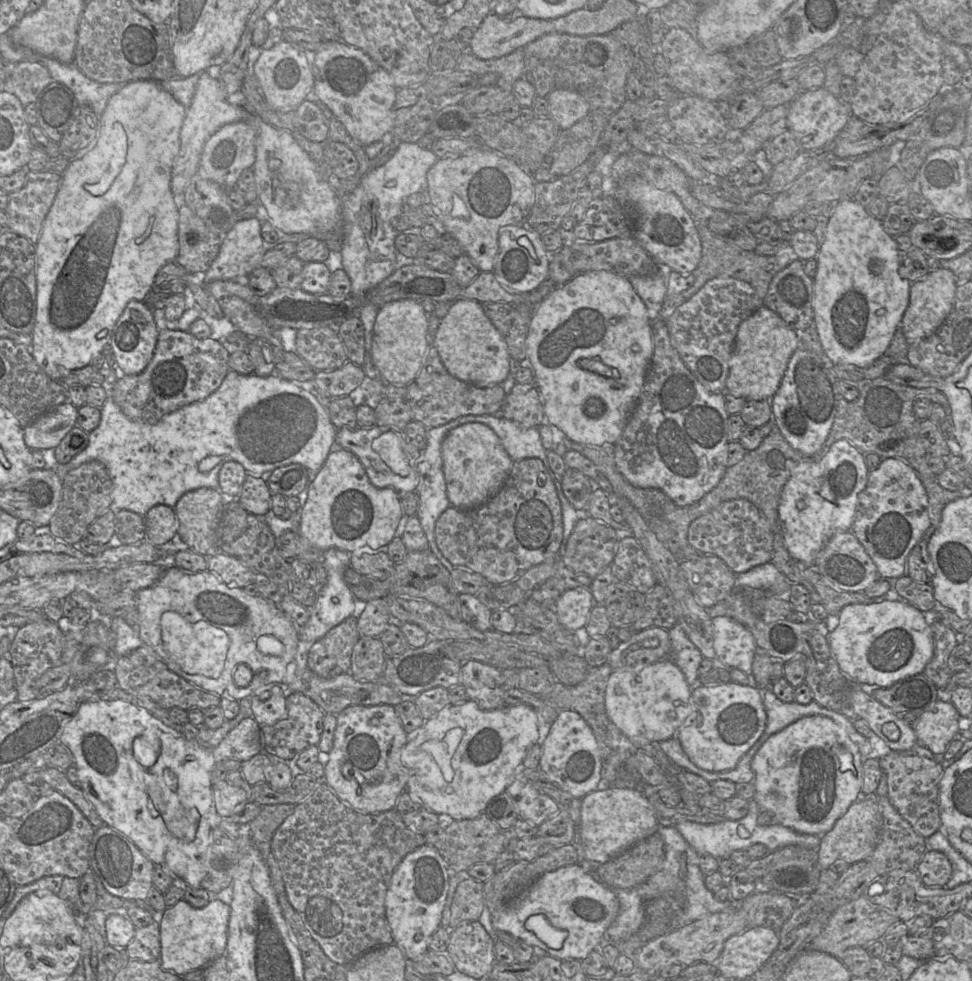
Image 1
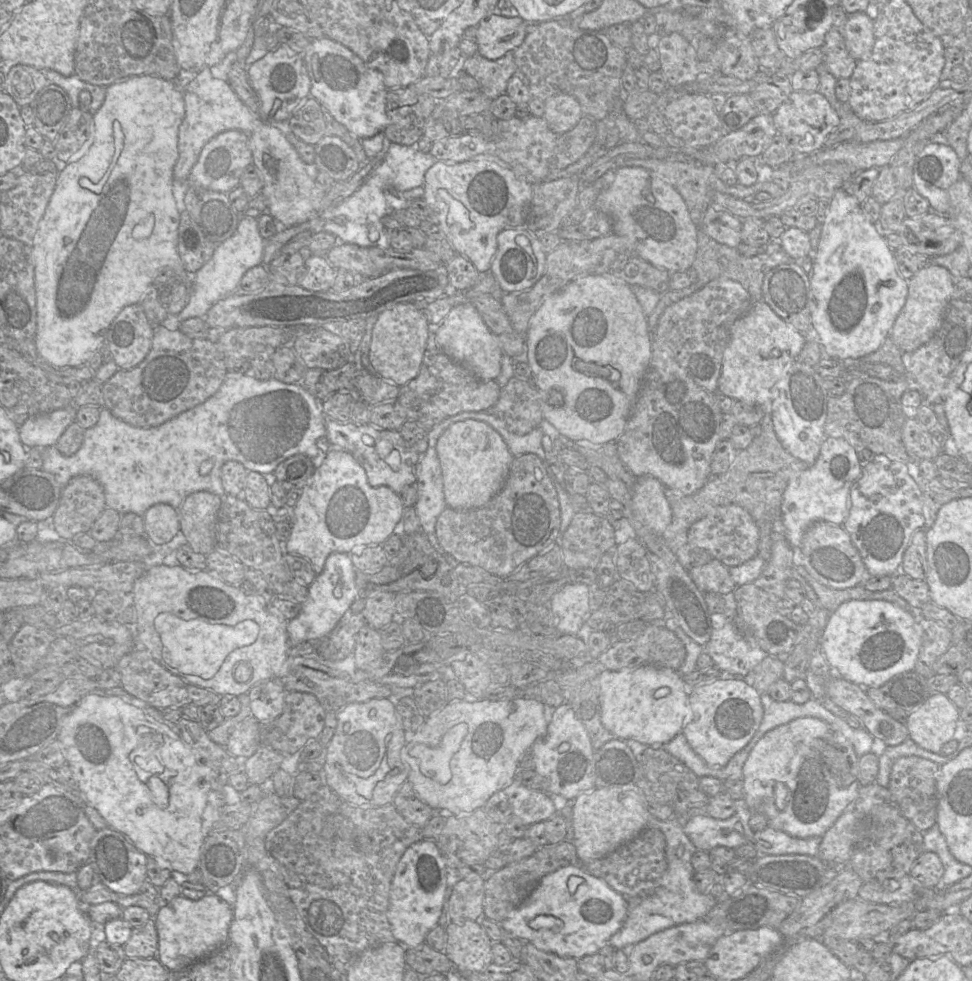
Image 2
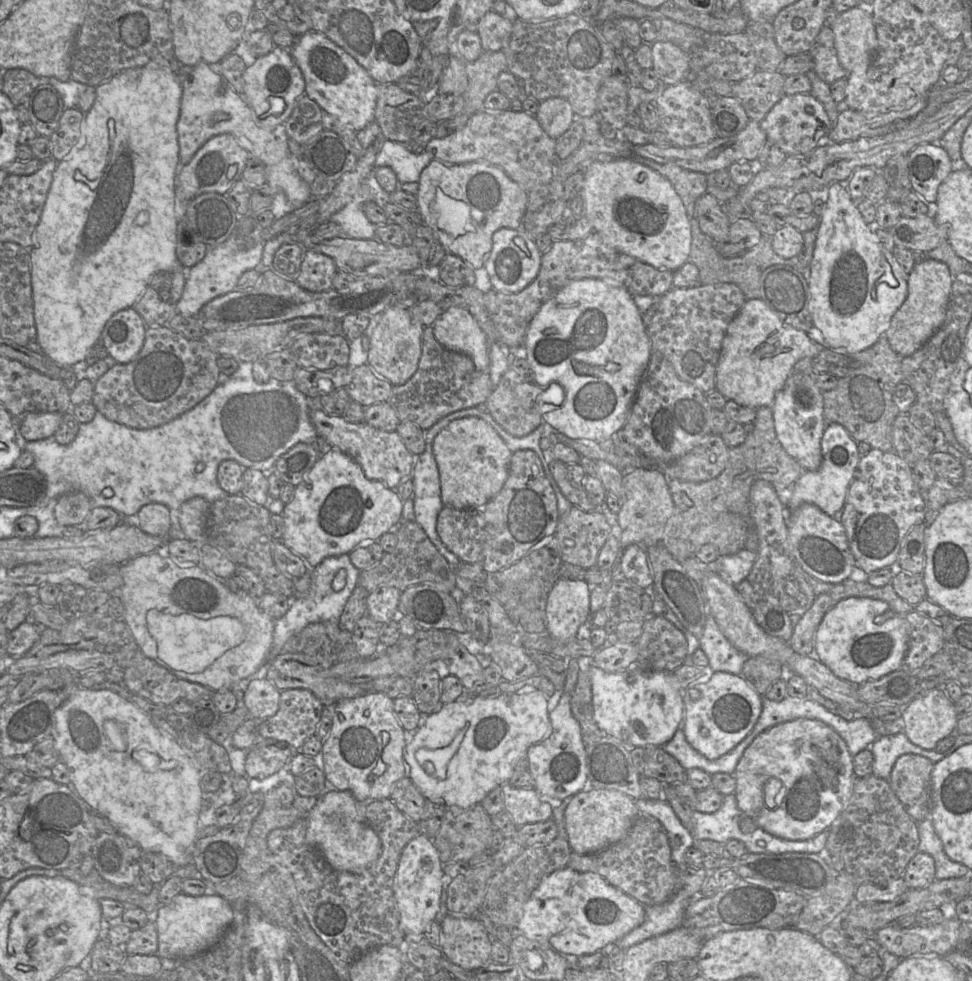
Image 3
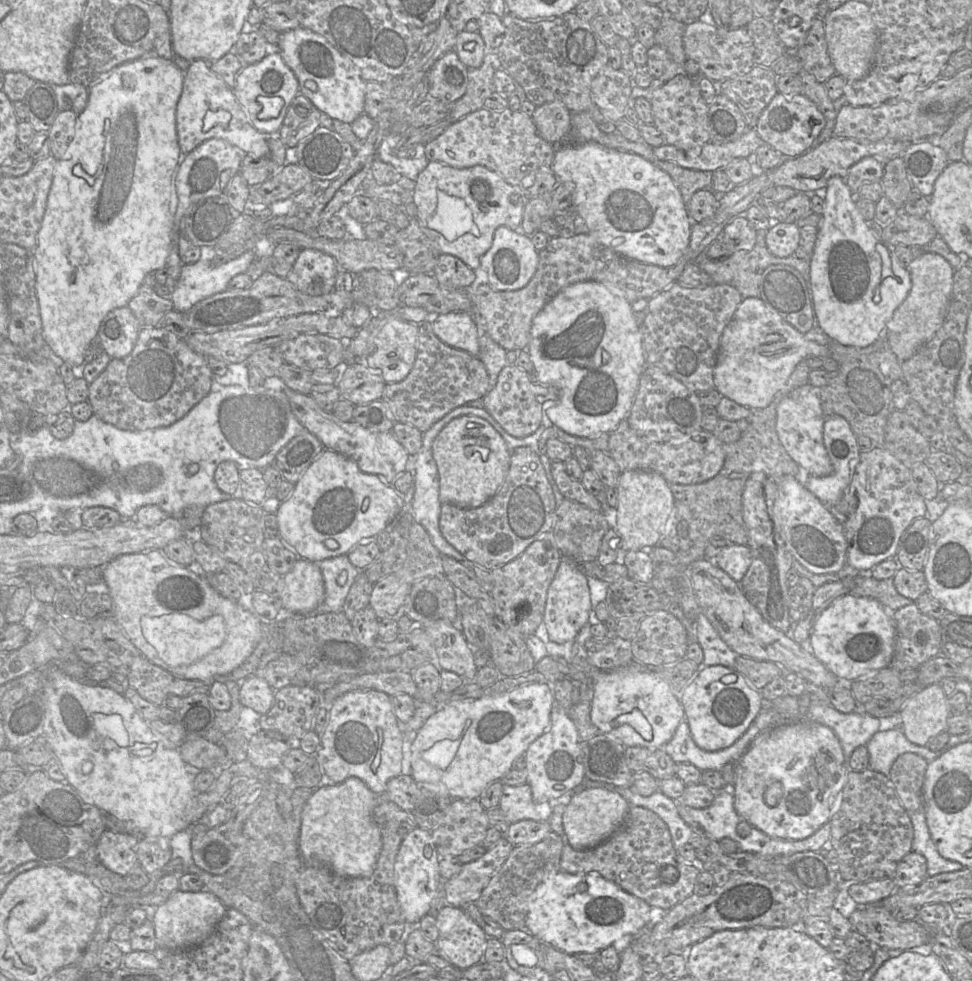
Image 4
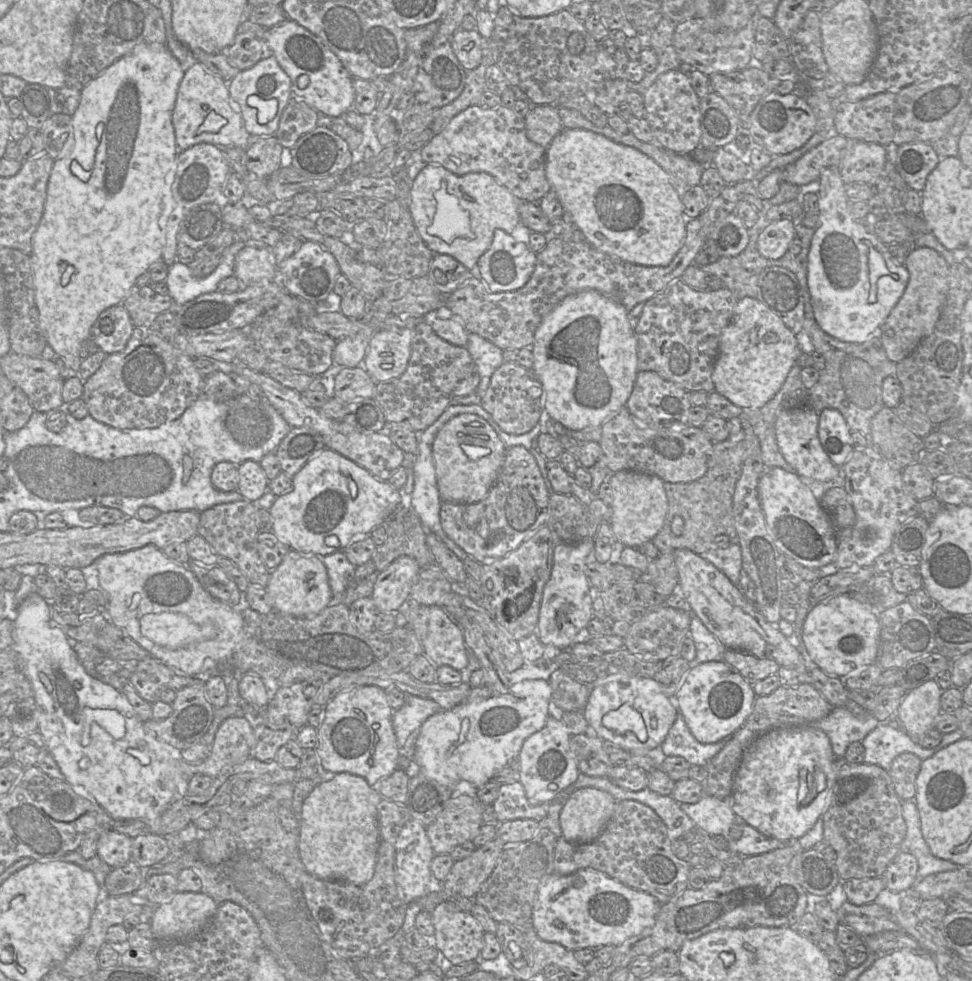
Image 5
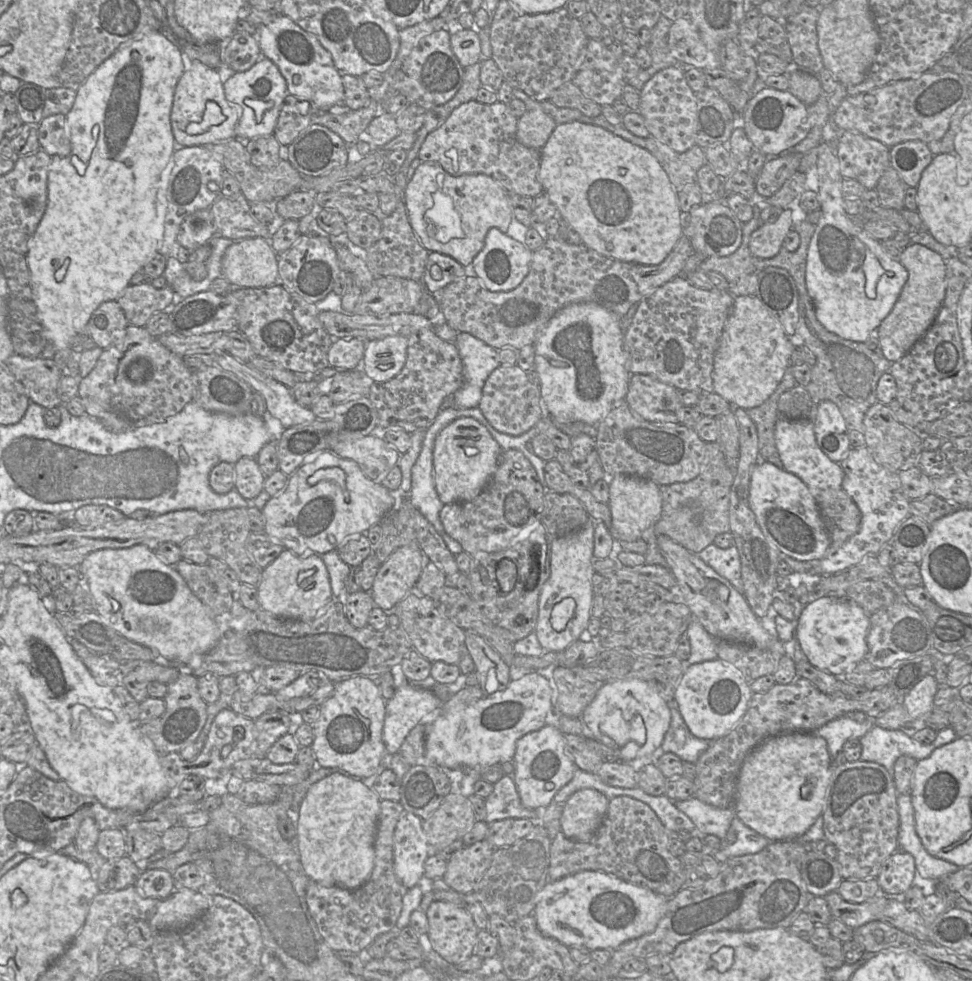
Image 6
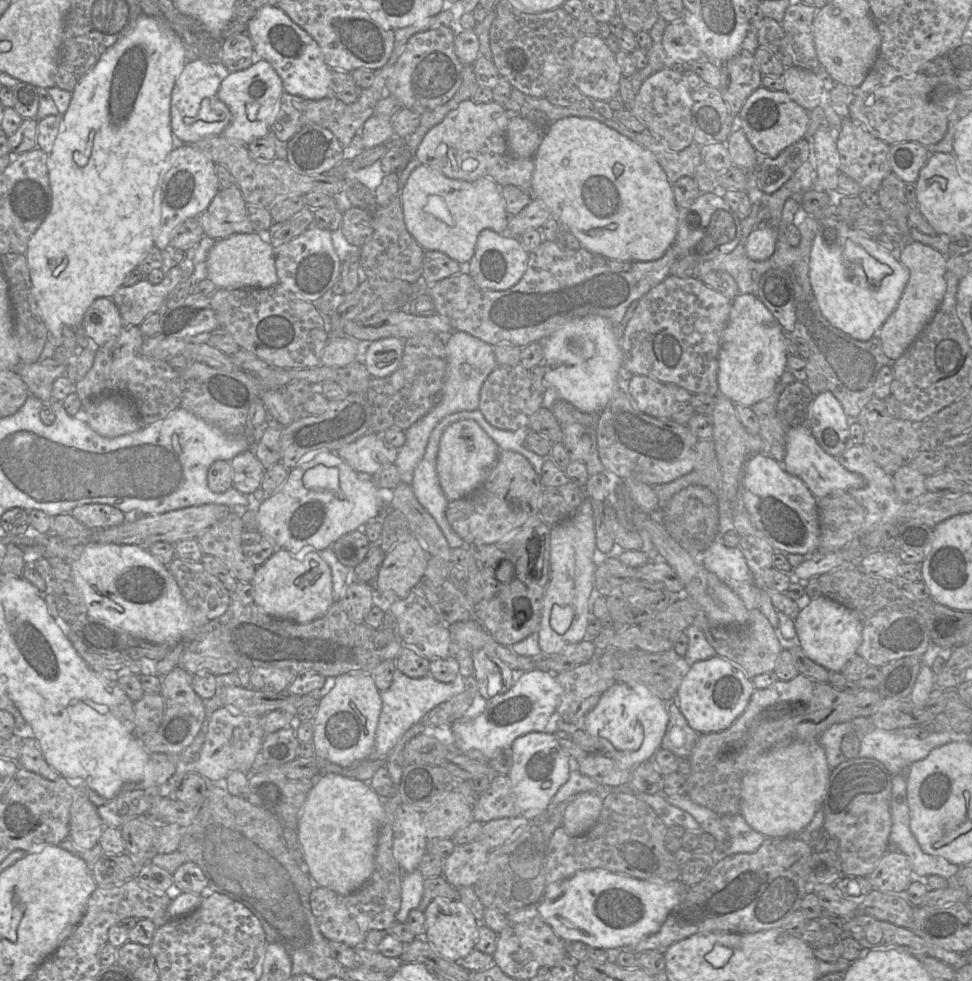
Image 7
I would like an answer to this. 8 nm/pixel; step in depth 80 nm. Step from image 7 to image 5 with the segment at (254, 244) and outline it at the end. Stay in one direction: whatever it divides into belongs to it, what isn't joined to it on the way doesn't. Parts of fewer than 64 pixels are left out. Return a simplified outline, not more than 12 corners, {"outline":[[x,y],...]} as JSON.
{"outline":[[244,246],[234,274],[243,286],[278,280],[268,247]]}

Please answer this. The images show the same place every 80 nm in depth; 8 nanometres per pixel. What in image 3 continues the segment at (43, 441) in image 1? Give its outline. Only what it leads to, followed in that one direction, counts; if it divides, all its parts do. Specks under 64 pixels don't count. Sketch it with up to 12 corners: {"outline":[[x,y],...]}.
{"outline":[[28,413],[19,421],[27,441],[54,436],[62,414]]}

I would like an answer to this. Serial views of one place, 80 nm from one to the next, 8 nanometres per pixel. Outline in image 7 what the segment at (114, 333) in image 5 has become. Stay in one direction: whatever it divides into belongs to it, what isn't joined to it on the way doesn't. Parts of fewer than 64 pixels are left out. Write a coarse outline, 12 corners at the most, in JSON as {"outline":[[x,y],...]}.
{"outline":[[110,298],[96,299],[81,325],[99,347],[123,328]]}

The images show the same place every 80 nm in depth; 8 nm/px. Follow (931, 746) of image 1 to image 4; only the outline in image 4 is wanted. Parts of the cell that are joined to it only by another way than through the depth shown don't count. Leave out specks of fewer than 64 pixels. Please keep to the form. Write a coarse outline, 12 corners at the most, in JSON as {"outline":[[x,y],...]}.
{"outline":[[940,684],[924,687],[899,710],[906,738],[926,746],[947,730]]}

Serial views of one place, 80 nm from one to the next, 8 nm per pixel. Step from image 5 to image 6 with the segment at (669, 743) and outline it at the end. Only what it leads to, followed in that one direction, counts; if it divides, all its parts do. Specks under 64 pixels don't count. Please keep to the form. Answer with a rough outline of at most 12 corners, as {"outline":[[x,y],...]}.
{"outline":[[678,709],[659,748],[696,763],[713,740],[695,737]]}

